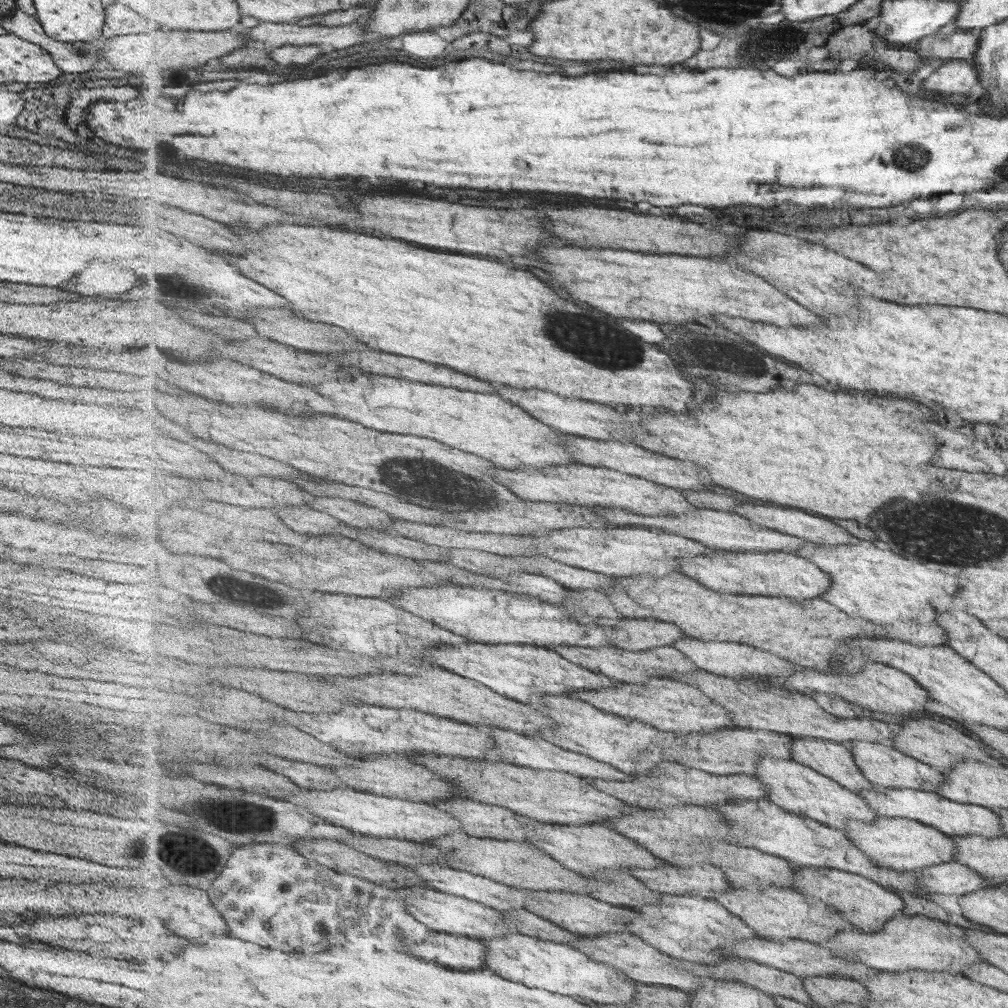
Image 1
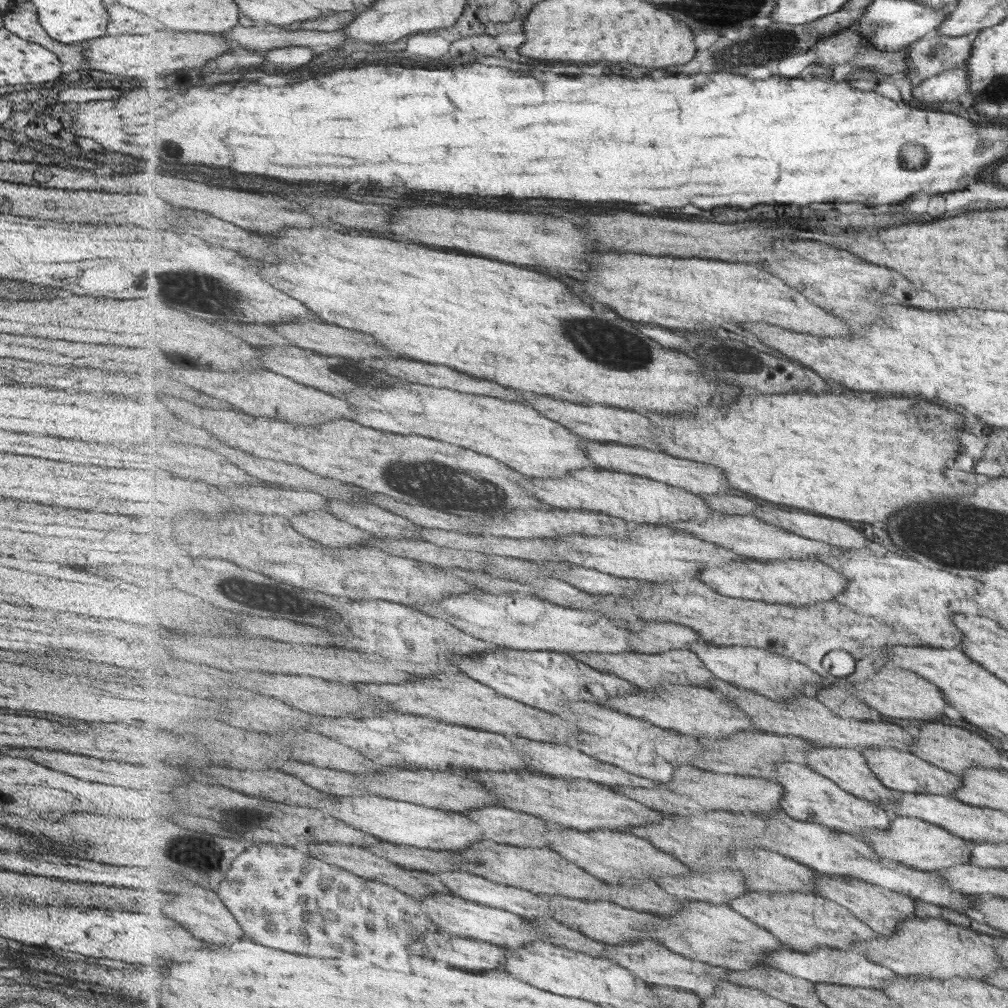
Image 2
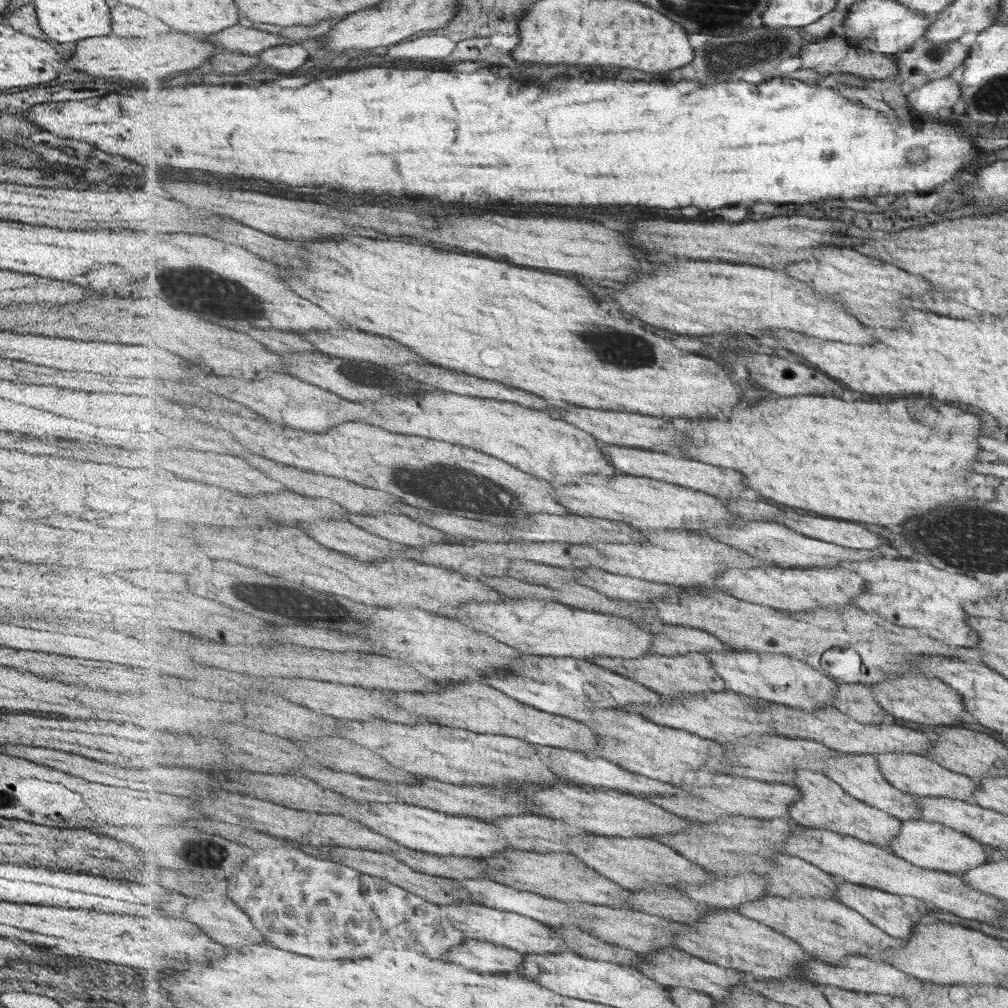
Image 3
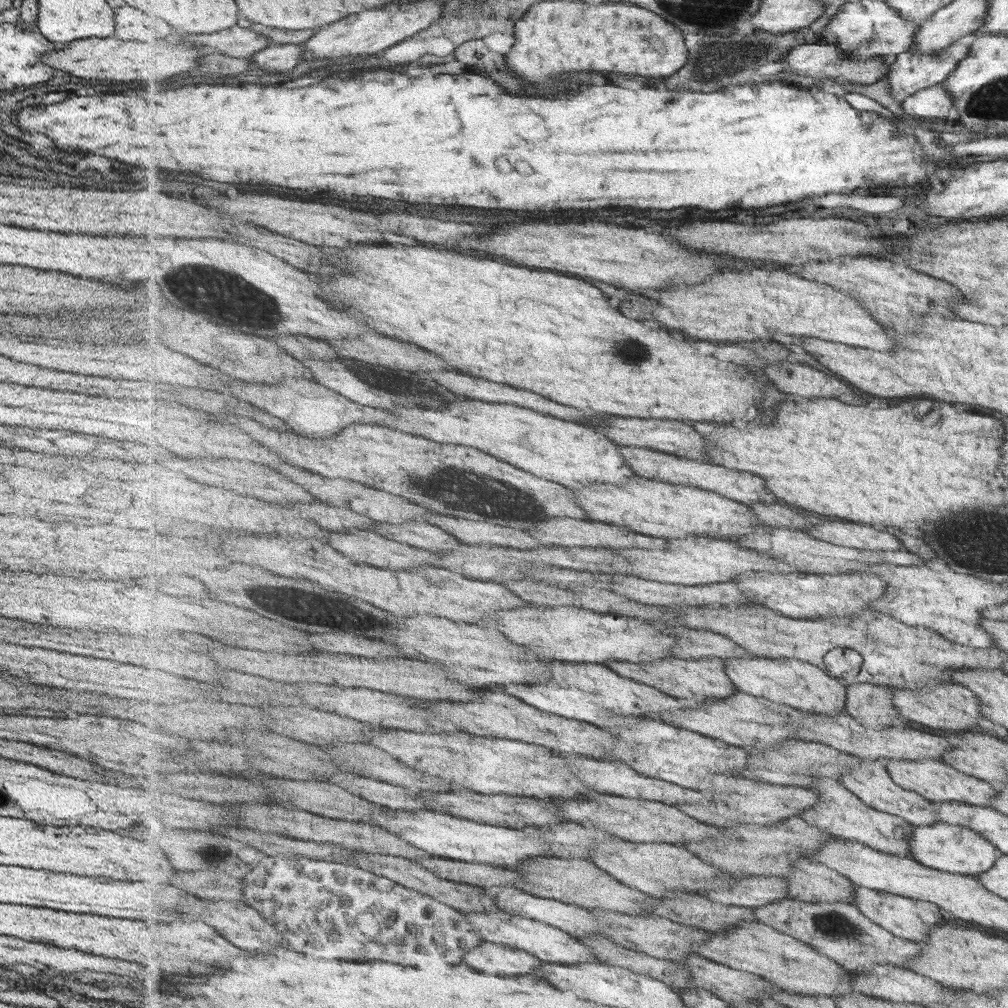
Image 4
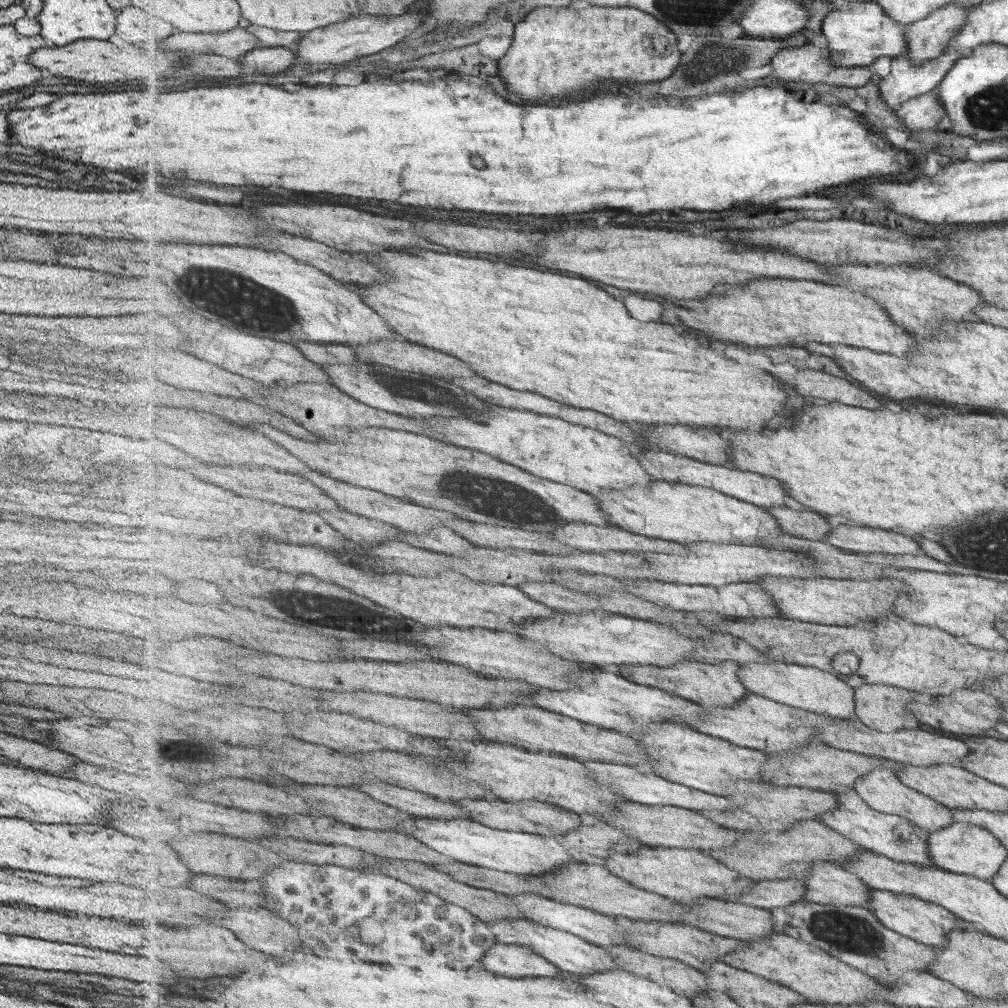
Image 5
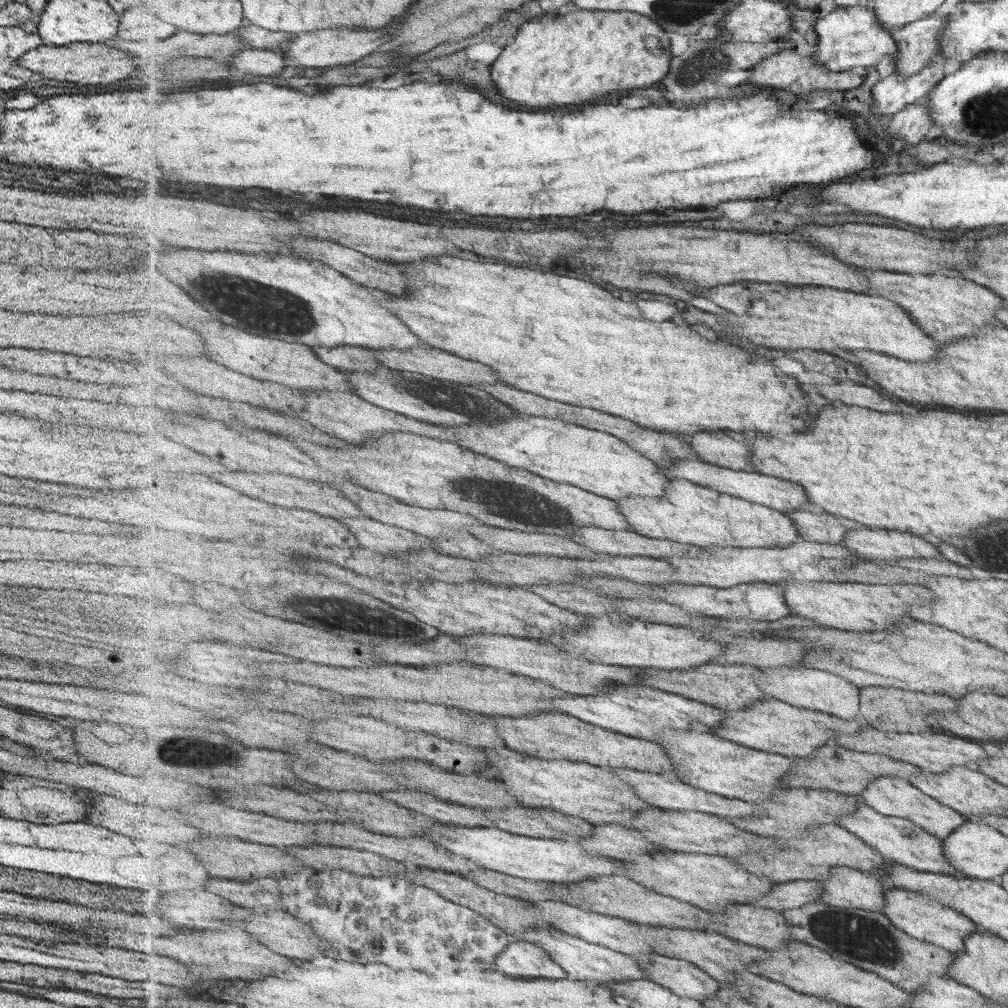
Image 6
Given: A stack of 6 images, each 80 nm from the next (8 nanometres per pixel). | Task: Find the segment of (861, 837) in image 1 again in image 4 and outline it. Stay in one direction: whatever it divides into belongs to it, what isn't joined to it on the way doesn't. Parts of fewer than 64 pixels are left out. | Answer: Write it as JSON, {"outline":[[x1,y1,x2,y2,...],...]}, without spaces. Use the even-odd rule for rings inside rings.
{"outline":[[937,822,929,826,916,826,910,838,911,858,925,866,953,874,977,877,992,869,997,859,997,847,979,831,961,825]]}

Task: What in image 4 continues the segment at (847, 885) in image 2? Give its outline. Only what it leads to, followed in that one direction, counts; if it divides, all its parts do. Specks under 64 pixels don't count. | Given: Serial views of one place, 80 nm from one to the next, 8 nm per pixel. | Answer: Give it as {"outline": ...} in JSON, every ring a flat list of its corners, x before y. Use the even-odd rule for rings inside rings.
{"outline":[[863,886,856,887,856,900,853,904,857,905,873,922,879,923,879,926,885,927,901,938,918,943,930,938,934,926,946,922,940,906,934,902,907,898,905,895,891,894]]}

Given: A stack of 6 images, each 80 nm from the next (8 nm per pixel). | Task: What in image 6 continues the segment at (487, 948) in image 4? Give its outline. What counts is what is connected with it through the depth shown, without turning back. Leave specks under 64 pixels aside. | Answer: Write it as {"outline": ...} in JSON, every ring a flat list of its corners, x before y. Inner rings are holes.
{"outline":[[515,940,500,952,494,963,499,970,515,978,570,978,547,950,527,940]]}

